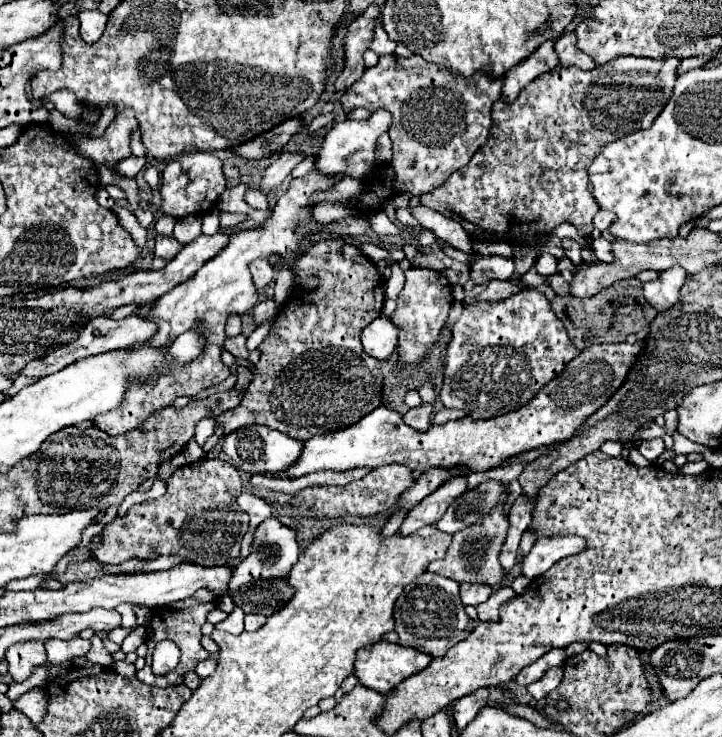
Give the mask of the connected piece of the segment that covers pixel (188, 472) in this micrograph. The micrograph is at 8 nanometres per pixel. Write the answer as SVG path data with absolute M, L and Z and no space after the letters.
M204 458L194 464L186 464L168 478L166 488L168 490L164 496L132 506L122 518L116 518L112 524L108 524L104 528L104 540L92 556L98 562L124 562L130 558L154 560L158 556L172 554L180 556L184 562L192 562L198 566L224 566L226 562L240 556L240 544L244 534L248 532L248 514L238 510L236 498L242 492L242 478L230 462L220 458Z

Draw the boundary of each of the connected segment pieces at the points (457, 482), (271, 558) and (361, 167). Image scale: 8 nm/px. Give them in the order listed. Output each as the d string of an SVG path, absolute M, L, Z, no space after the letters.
M456 476L456 478L448 480L446 484L442 484L436 492L426 496L420 504L416 504L408 512L398 534L408 536L408 534L412 534L424 526L436 524L444 516L444 512L452 504L452 500L456 500L464 490L466 490L466 478L464 476Z
M268 518L256 530L256 538L254 538L250 556L244 558L244 562L240 562L234 568L234 576L232 576L232 582L230 582L230 590L236 592L240 586L244 586L248 582L254 582L254 580L284 578L290 572L290 568L296 564L298 556L300 556L300 548L296 544L296 532L290 530L288 526L282 526L276 518Z
M376 110L368 120L344 120L340 124L334 124L326 136L324 142L316 154L316 170L324 172L324 176L350 176L350 178L364 178L372 172L376 164L376 140L380 134L388 132L392 124L392 116L386 110Z

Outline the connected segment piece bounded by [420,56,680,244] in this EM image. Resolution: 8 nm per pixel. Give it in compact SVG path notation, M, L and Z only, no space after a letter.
M618 56L616 60L610 60L608 64L602 64L602 66L596 66L594 70L580 70L576 66L568 66L568 68L556 68L556 70L550 70L546 74L540 74L538 78L534 78L522 92L520 96L510 102L510 104L504 104L504 102L496 102L492 106L492 136L478 148L476 156L472 156L472 160L460 168L458 172L454 172L440 188L420 196L420 204L426 206L426 208L432 208L436 212L440 212L442 216L446 218L454 218L470 236L474 236L476 240L480 242L524 242L526 238L530 236L544 236L544 234L552 234L552 230L562 224L562 222L570 222L578 228L580 236L590 236L590 232L594 230L592 226L592 218L594 214L598 212L598 204L594 200L594 196L588 192L588 166L592 164L592 158L596 156L596 152L600 152L602 146L606 146L608 142L612 140L618 140L622 136L626 136L628 132L638 132L638 130L644 130L644 128L650 128L652 122L656 120L656 116L662 112L664 104L668 104L670 96L672 96L672 88L676 86L676 78L678 78L678 66L680 66L680 60L668 56L664 60L652 60L652 58L636 58L636 56Z

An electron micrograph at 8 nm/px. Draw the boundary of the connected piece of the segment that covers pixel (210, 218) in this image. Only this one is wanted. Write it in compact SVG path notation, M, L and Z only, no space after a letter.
M214 208L210 214L202 216L202 234L216 234L220 230L220 210Z

